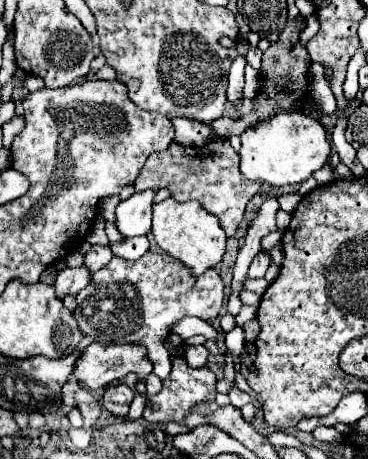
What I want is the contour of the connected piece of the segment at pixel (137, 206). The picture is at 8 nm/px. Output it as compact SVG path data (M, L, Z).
M156 191L134 193L116 207L116 229L122 237L136 237L150 233L152 227L152 199Z

